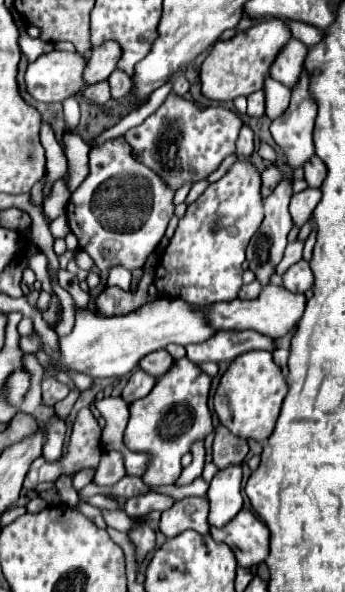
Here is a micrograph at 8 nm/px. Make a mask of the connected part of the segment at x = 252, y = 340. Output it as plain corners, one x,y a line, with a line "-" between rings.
217,331
203,343
191,343
187,349
187,357
201,365
205,361
233,361
235,357
255,351
267,349
273,351
273,339
265,335
257,335
257,331

